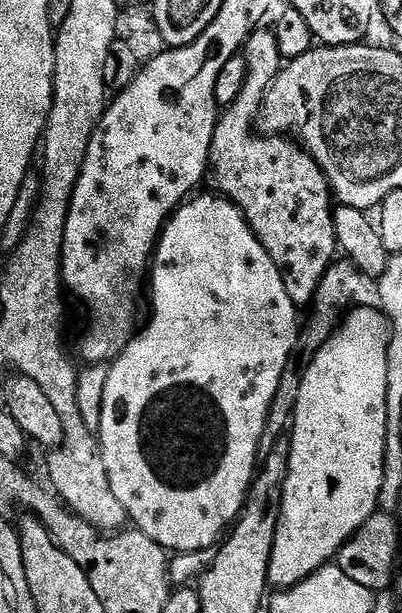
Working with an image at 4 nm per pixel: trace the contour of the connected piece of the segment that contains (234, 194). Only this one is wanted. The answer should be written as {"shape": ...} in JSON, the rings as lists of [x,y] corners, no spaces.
{"shape":[[[261,27],[252,33],[242,50],[246,65],[245,83],[241,94],[234,99],[232,105],[219,114],[214,139],[210,143],[206,185],[212,188],[209,190],[213,194],[225,197],[240,209],[240,214],[248,220],[248,226],[252,228],[258,243],[266,247],[270,259],[274,259],[280,269],[292,302],[297,307],[311,306],[316,300],[316,292],[322,279],[338,257],[336,228],[332,218],[334,194],[326,175],[320,170],[320,164],[313,159],[307,148],[301,147],[287,136],[261,135],[254,128],[260,116],[260,105],[264,96],[282,68],[282,58],[276,50],[276,34],[269,30],[267,33],[266,30],[267,28]]]}

